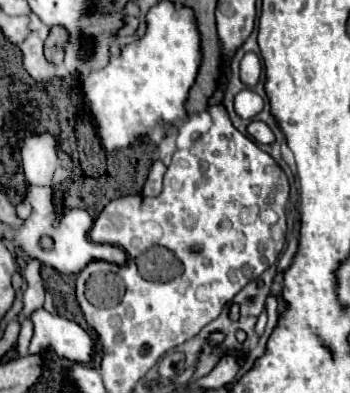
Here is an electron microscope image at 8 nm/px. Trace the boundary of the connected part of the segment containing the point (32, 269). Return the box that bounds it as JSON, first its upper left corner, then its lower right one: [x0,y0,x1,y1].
[23,259,45,317]

